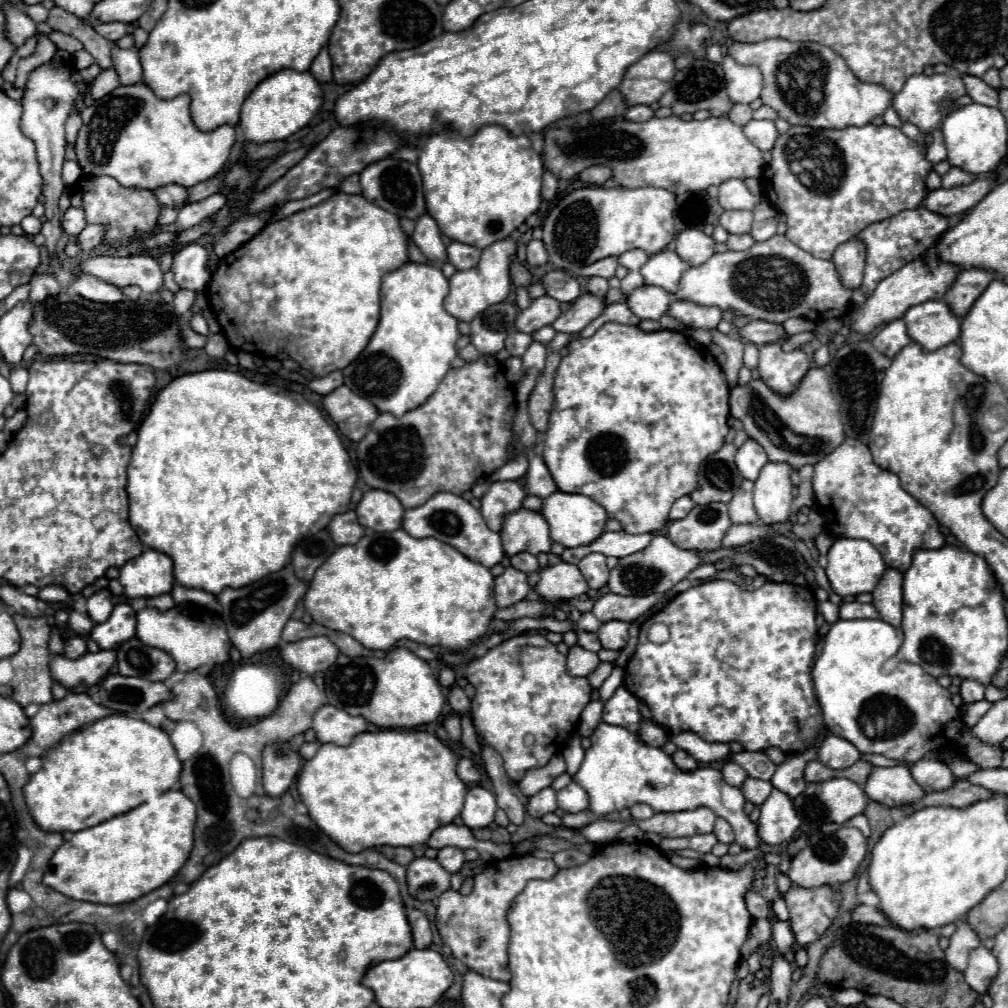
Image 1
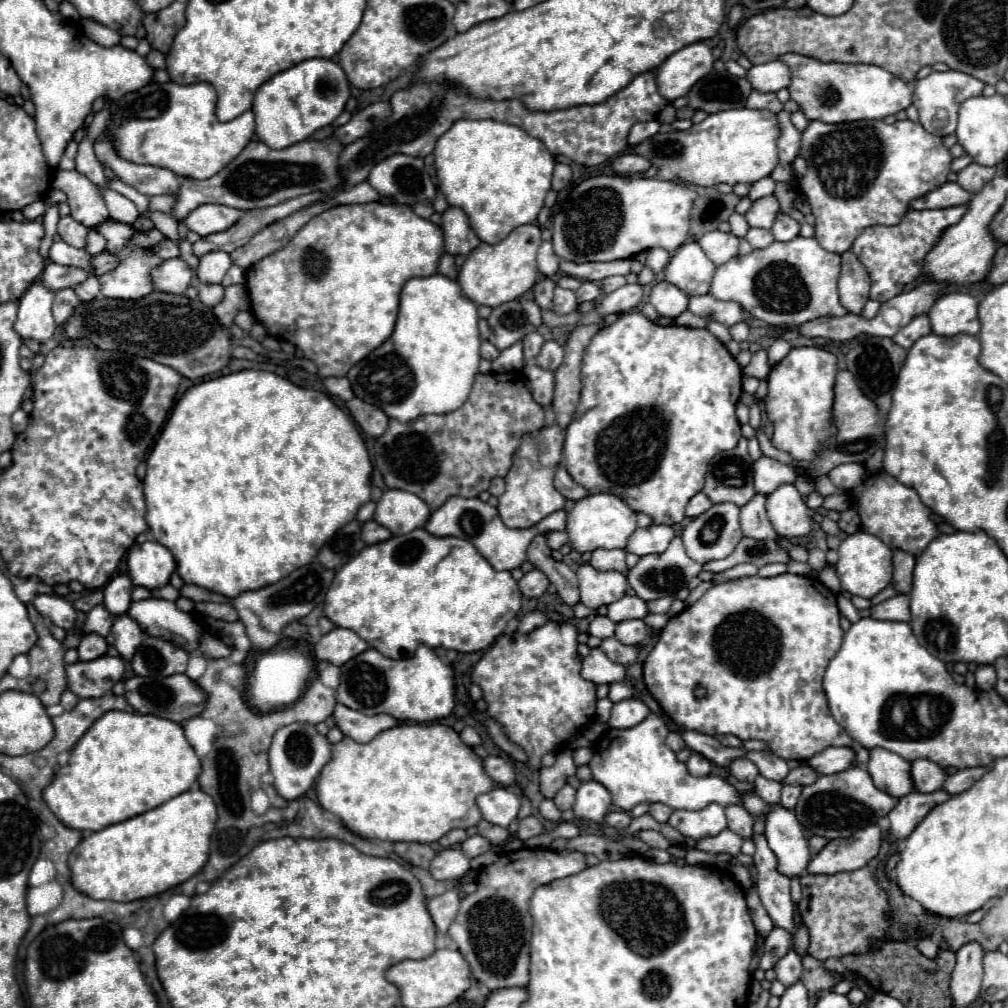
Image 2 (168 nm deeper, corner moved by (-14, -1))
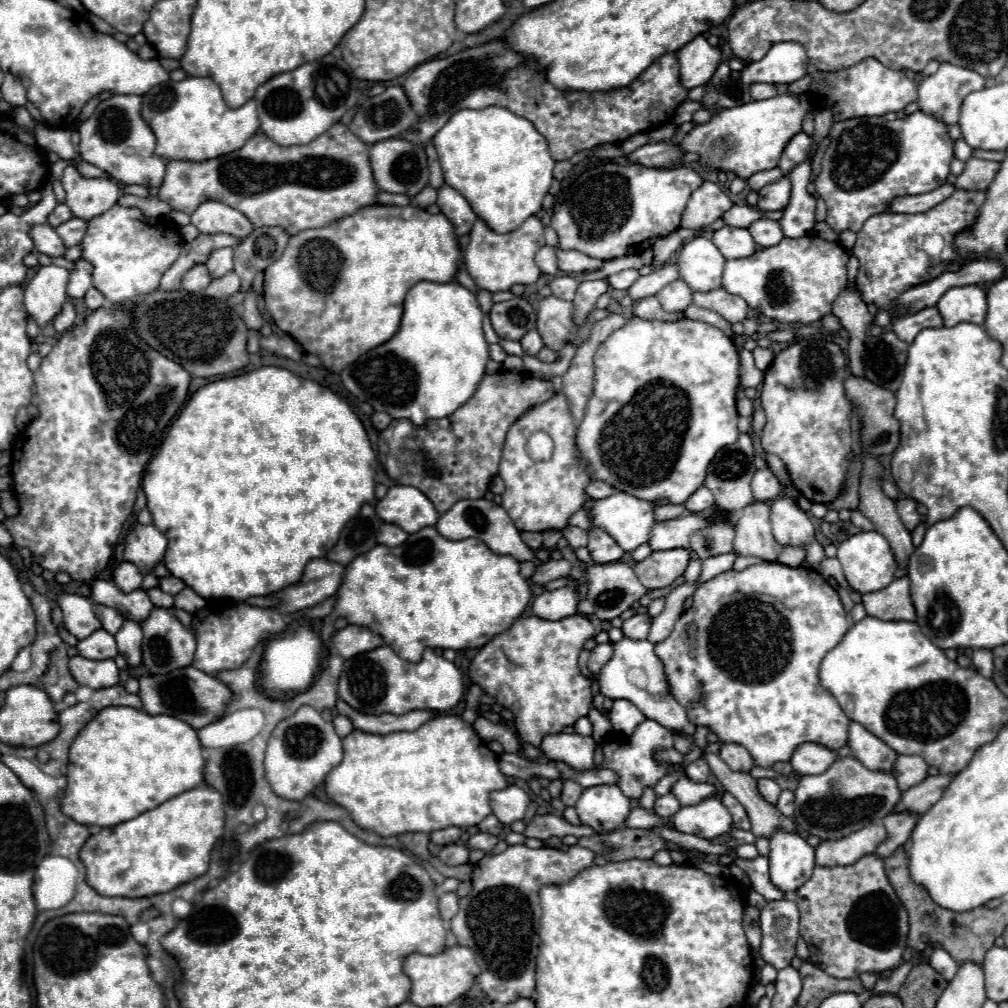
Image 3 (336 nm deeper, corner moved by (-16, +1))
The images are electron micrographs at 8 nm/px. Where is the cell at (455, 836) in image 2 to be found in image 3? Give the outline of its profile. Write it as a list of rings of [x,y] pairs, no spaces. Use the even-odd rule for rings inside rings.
[[[446,827],[446,829],[440,829],[440,831],[434,831],[430,835],[430,841],[436,843],[436,845],[448,845],[448,843],[456,843],[460,839],[460,833],[462,829],[460,827]]]

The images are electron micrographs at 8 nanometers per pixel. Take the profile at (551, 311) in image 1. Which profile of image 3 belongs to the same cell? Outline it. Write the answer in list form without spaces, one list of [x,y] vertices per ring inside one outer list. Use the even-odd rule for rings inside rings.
[[[564,275],[564,277],[556,277],[552,283],[550,283],[550,289],[552,289],[552,295],[558,297],[558,299],[564,299],[564,301],[572,301],[574,299],[574,293],[578,289],[578,281],[570,275]]]

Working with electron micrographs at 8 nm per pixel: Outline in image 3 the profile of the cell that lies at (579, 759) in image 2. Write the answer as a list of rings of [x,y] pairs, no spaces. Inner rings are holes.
[[[556,733],[544,737],[540,749],[548,759],[564,761],[578,771],[594,769],[596,741],[592,737],[582,737],[578,733]]]

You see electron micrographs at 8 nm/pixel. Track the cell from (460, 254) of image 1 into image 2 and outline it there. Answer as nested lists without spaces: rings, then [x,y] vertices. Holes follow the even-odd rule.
[[[448,207],[442,213],[442,229],[444,245],[450,255],[468,255],[470,249],[480,245],[480,239],[468,221],[468,215],[458,207]]]

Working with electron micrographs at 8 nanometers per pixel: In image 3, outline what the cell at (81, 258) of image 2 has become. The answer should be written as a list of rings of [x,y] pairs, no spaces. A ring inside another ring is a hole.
[[[48,223],[32,227],[30,235],[34,239],[34,245],[36,245],[38,253],[44,253],[48,257],[64,257],[66,245],[64,245],[64,241],[58,237],[58,233]]]

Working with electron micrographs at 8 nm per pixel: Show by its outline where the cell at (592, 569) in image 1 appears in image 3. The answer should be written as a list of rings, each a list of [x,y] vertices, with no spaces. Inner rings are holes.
[[[590,529],[588,531],[588,551],[594,559],[594,563],[612,563],[620,561],[624,557],[624,549],[602,529]]]

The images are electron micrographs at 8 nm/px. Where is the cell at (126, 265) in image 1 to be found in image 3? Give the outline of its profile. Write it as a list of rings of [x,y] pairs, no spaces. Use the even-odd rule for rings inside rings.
[[[196,265],[192,269],[188,269],[182,277],[182,289],[184,291],[202,291],[208,283],[210,283],[210,275],[206,265]]]

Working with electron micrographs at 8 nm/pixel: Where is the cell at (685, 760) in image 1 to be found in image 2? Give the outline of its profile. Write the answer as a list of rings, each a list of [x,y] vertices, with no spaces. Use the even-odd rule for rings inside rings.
[[[692,753],[692,755],[690,755],[690,759],[686,761],[686,765],[688,765],[690,775],[694,775],[694,777],[704,777],[704,775],[708,775],[708,773],[710,773],[710,769],[712,769],[710,761],[708,761],[706,757],[698,755],[698,753]]]

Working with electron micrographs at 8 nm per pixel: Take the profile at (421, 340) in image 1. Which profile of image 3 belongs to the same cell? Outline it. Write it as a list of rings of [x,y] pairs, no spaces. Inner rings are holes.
[[[418,281],[404,299],[404,315],[396,335],[348,365],[342,371],[342,383],[354,397],[370,403],[374,411],[384,411],[394,419],[408,419],[414,425],[422,425],[426,419],[448,417],[472,397],[484,377],[488,343],[482,331],[482,317],[484,315],[478,307],[476,293],[468,291],[460,283]]]

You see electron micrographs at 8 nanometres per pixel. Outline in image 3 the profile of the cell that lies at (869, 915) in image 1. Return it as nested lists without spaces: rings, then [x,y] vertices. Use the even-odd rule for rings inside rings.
[[[942,947],[932,949],[928,961],[930,961],[930,965],[932,965],[946,981],[950,981],[950,979],[956,975],[956,971],[958,971],[958,963],[956,963]]]

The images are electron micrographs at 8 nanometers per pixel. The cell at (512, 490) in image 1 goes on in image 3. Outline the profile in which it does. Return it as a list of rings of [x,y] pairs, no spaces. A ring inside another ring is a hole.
[[[562,393],[554,395],[542,405],[532,407],[510,427],[500,461],[500,477],[506,485],[506,491],[502,493],[502,507],[508,511],[518,531],[564,529],[568,519],[588,499],[584,487],[588,485],[590,477],[586,473],[586,465],[578,463],[580,457],[574,445],[574,433],[576,421]],[[534,431],[546,431],[554,439],[554,455],[550,461],[534,461],[526,453],[526,441]]]

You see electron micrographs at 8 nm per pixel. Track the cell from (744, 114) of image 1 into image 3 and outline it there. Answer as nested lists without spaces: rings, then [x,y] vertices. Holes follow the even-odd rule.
[[[754,83],[754,85],[750,85],[750,95],[752,95],[752,99],[770,99],[770,97],[776,97],[778,91],[774,85]]]

